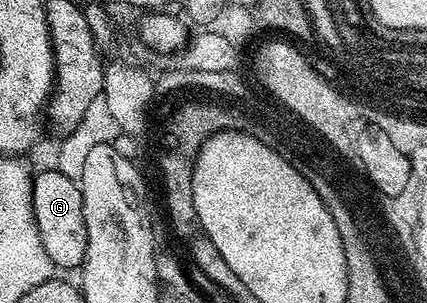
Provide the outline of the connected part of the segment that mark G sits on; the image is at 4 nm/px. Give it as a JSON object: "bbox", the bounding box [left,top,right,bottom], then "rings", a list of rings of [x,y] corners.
{"bbox":[32,168,88,271],"rings":[[[55,168],[44,170],[41,174],[39,171],[32,179],[32,211],[38,236],[42,236],[42,248],[46,248],[46,256],[50,256],[53,267],[57,271],[75,271],[83,267],[88,237],[84,231],[84,205],[80,183],[70,180]]]}

